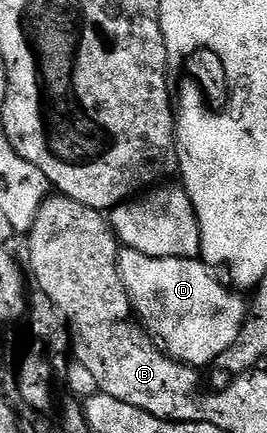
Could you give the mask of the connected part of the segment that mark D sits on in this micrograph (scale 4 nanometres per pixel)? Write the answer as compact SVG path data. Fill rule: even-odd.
M124 248L120 254L120 273L128 296L132 299L132 311L138 317L139 323L159 341L173 360L191 364L197 370L203 369L203 364L215 365L219 356L236 344L250 311L246 300L240 297L243 295L235 287L227 283L224 285L211 271L215 272L200 258L154 258L133 248Z

